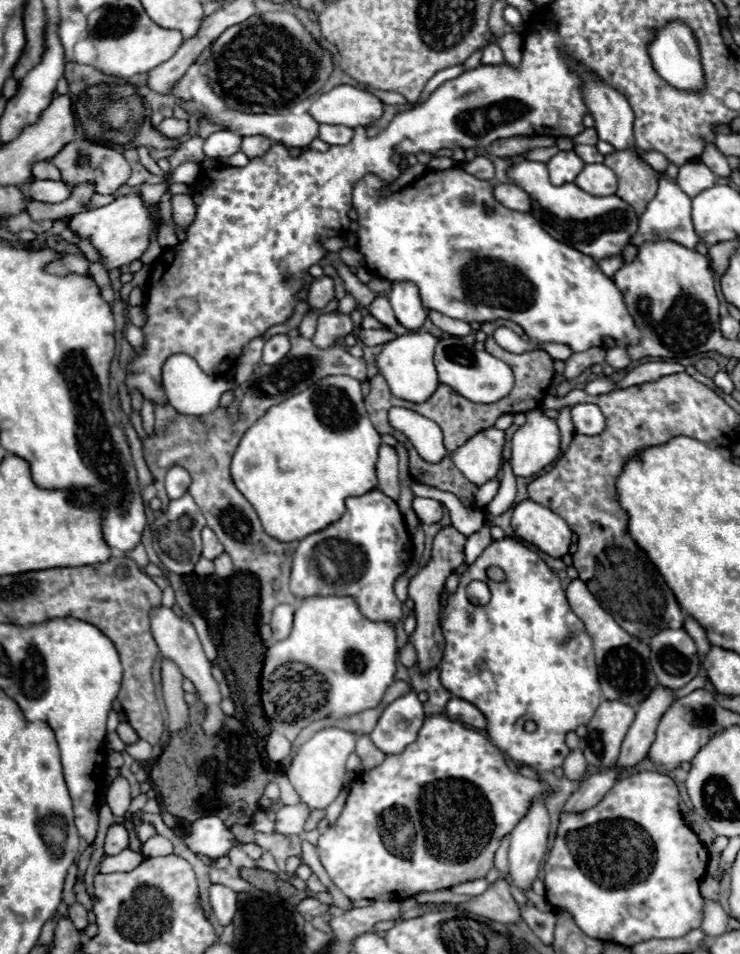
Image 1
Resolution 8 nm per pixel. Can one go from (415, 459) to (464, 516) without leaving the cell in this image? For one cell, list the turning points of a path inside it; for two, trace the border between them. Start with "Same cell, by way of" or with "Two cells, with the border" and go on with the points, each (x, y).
Two cells, with the border (413, 481), (453, 493), (464, 505), (473, 506)

